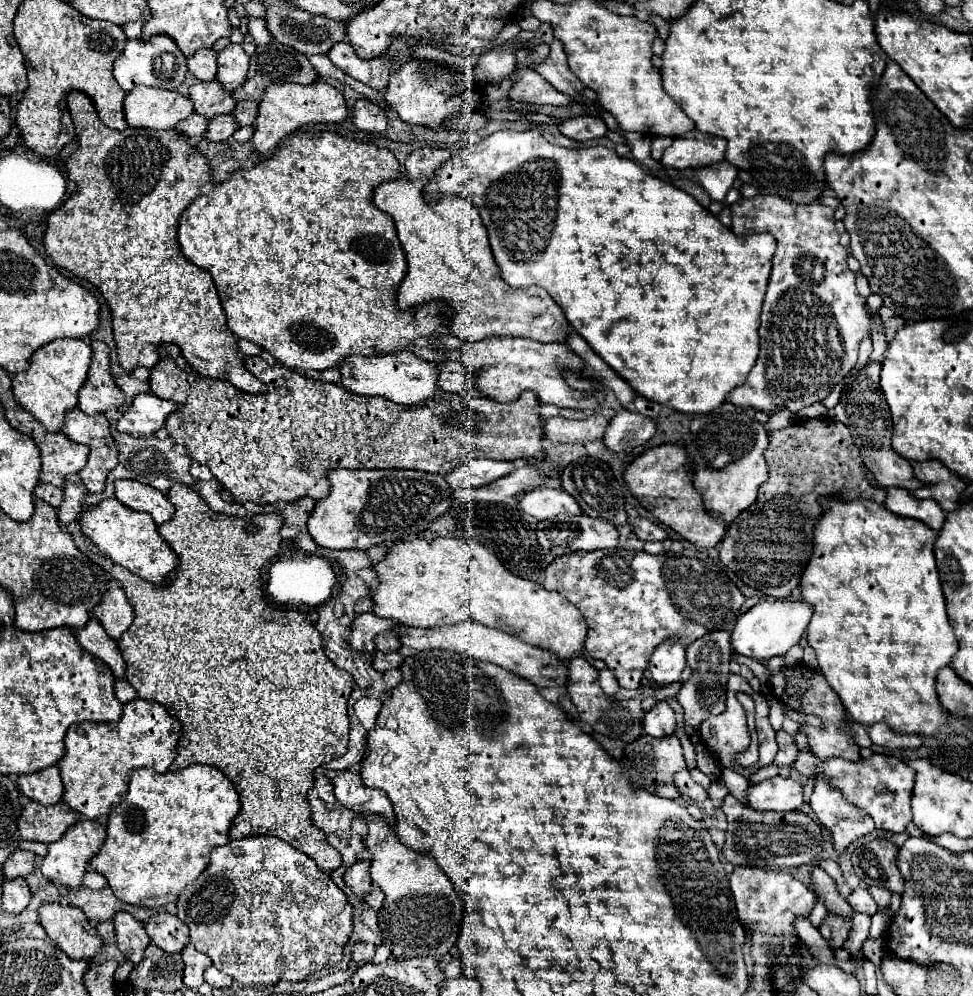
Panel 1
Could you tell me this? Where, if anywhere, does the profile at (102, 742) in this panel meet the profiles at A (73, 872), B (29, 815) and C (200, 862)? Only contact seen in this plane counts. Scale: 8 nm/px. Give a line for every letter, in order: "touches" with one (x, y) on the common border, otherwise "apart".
A: touches (89, 818)
B: touches (71, 808)
C: touches (127, 783)

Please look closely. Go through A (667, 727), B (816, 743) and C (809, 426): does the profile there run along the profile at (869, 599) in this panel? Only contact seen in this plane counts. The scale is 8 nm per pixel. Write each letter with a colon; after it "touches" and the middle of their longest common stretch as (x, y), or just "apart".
A: apart
B: touches (835, 692)
C: touches (819, 517)

